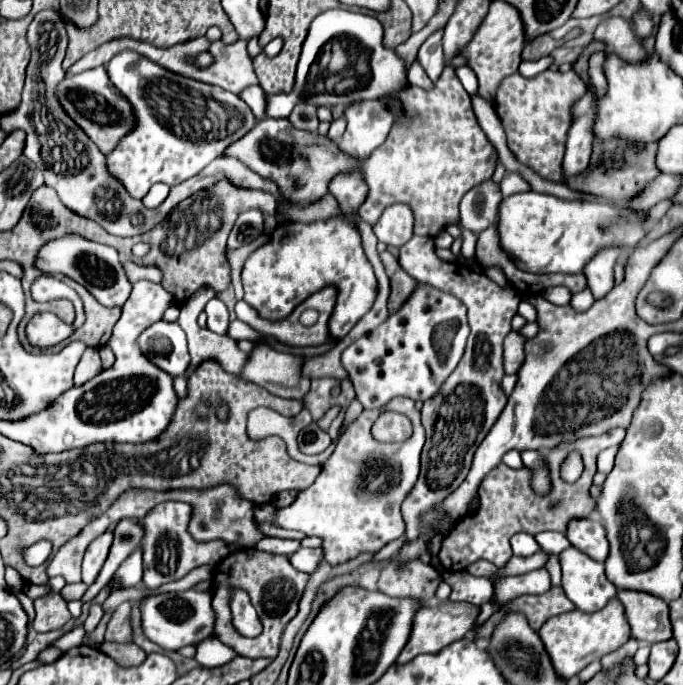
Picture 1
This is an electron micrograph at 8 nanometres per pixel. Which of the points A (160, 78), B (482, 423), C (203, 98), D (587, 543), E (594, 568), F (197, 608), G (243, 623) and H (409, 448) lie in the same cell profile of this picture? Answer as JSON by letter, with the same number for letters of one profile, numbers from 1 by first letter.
{"A":1,"B":2,"C":1,"D":3,"E":4,"F":5,"G":6,"H":7}

